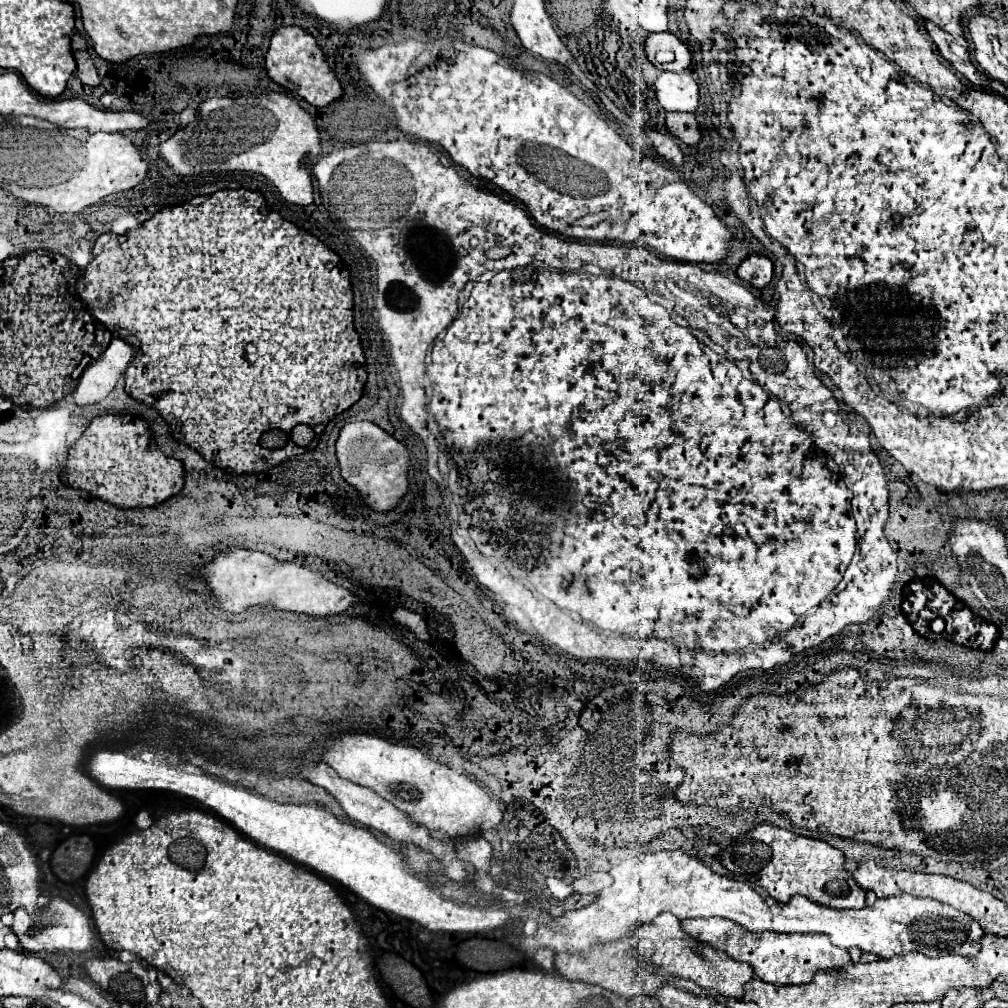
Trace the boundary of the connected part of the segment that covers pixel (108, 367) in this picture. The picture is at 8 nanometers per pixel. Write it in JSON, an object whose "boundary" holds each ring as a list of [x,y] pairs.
{"boundary":[[[112,339],[108,349],[98,357],[94,365],[90,365],[74,391],[74,399],[78,405],[90,405],[102,401],[124,375],[126,367],[134,357],[134,347],[126,339]]]}

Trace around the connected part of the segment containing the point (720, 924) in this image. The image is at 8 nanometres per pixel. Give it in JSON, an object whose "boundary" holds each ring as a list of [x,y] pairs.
{"boundary":[[[721,917],[684,919],[682,929],[690,938],[722,949],[734,961],[744,961],[752,965],[754,975],[772,985],[796,985],[810,983],[818,971],[830,975],[842,975],[844,967],[852,965],[848,949],[840,949],[828,941],[824,935],[804,935],[804,933],[752,933],[742,929],[740,924]]]}

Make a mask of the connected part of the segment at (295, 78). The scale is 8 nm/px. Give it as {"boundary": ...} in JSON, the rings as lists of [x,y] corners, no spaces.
{"boundary":[[[282,27],[272,35],[270,49],[266,55],[266,69],[268,69],[268,75],[278,85],[282,85],[284,89],[292,91],[298,97],[304,97],[310,105],[316,105],[316,107],[330,105],[332,101],[340,99],[344,93],[338,77],[334,75],[334,71],[326,61],[322,47],[302,27]]]}

